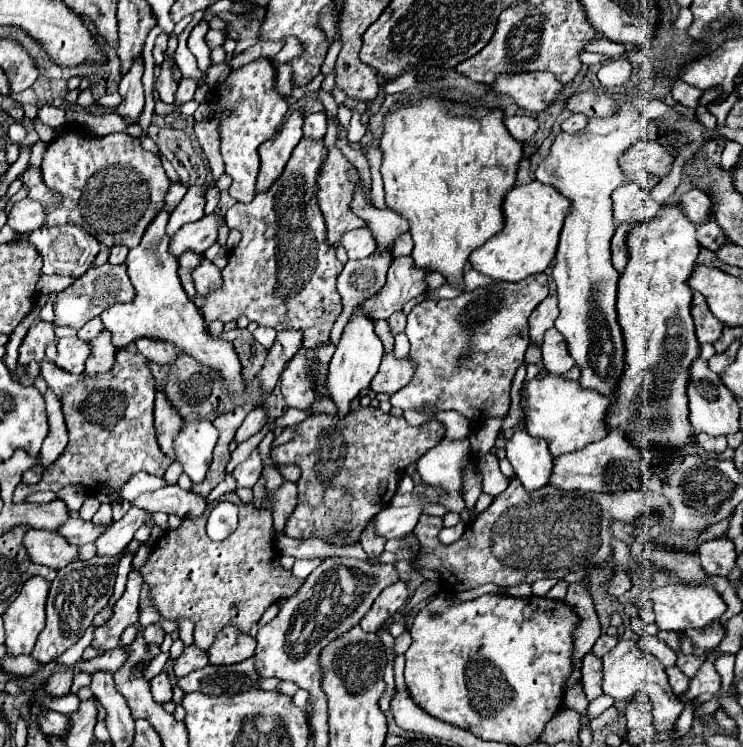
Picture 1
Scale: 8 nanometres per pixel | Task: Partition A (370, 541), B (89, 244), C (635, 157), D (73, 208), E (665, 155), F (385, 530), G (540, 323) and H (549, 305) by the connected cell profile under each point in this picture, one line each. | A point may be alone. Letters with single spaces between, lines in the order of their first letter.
A
B
C E
D
F
G H

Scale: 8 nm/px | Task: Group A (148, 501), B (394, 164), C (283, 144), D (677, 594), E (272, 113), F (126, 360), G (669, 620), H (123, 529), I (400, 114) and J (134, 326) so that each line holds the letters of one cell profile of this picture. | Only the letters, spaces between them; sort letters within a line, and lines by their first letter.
A
B I
C
D G
E
F
H
J

